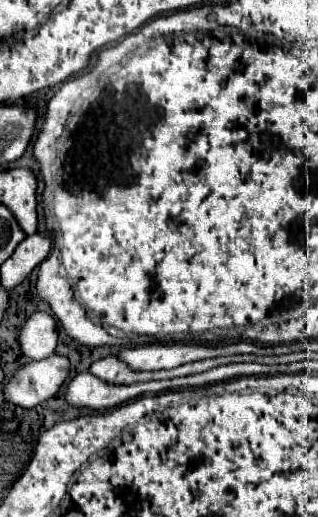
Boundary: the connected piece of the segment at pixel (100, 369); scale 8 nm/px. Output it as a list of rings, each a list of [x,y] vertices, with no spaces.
[[[109,355],[101,361],[95,361],[89,369],[95,377],[113,385],[131,385],[141,381],[159,381],[159,371],[131,371],[125,363],[121,363],[115,355]]]

